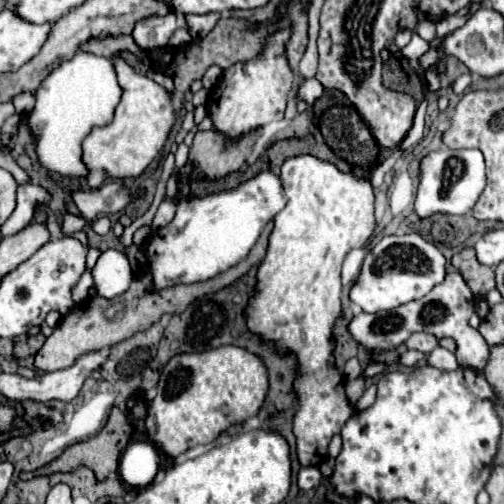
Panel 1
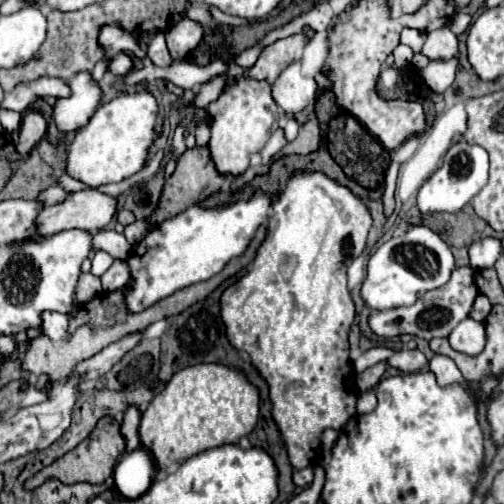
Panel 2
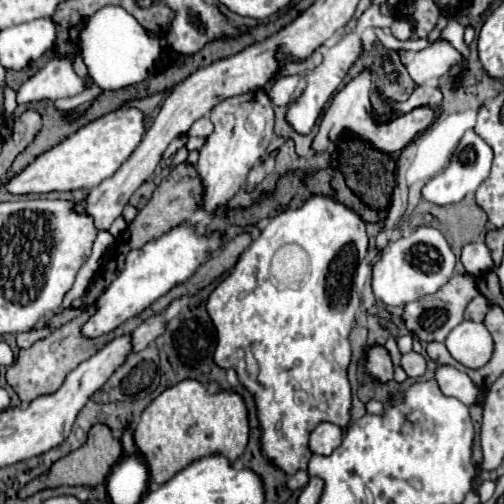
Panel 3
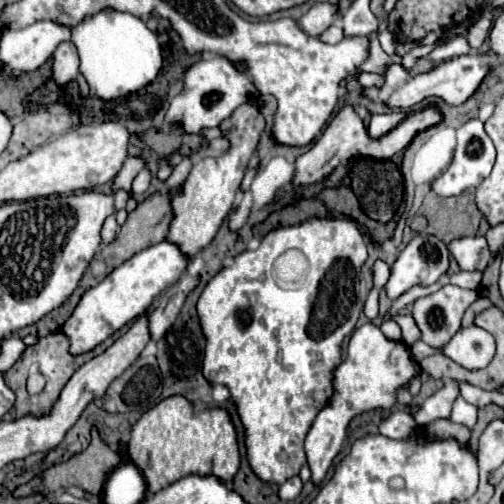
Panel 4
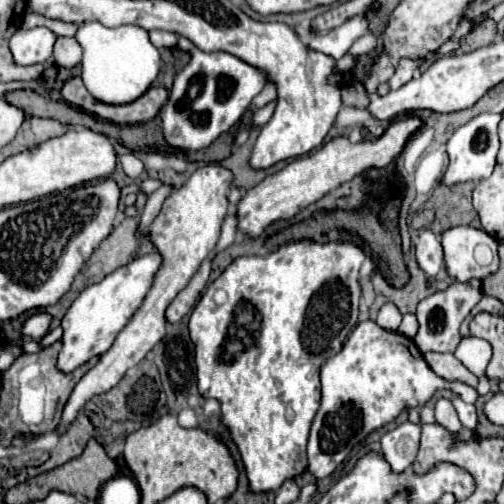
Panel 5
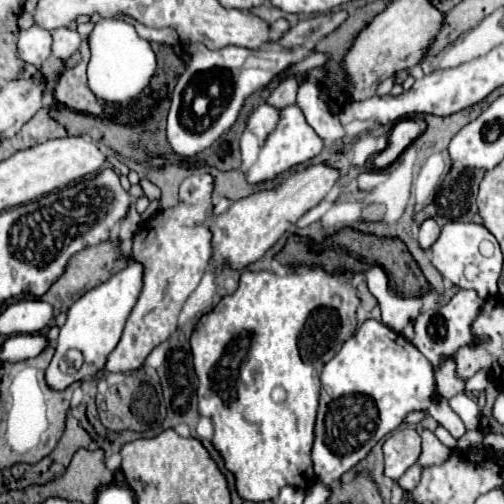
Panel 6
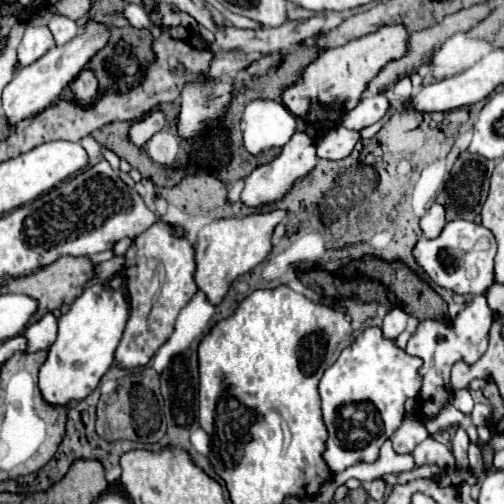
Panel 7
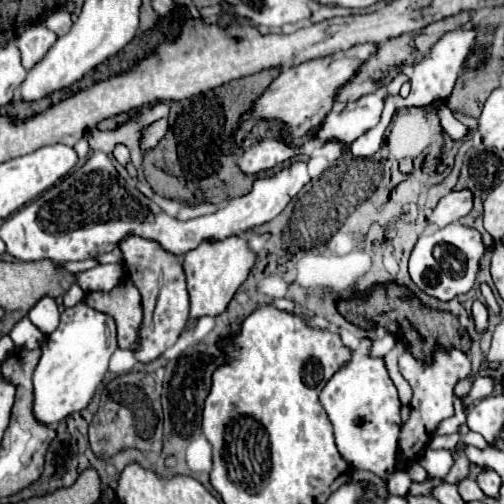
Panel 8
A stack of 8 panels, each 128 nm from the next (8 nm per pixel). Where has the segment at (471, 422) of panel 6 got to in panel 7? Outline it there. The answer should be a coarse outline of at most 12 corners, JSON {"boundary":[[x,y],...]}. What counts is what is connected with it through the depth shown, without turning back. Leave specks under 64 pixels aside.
{"boundary":[[454,390],[450,404],[470,414],[474,406],[468,390]]}

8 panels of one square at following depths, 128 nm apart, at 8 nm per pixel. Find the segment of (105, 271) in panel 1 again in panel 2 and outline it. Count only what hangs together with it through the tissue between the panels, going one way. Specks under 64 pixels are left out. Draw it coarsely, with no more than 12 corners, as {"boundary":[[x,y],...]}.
{"boundary":[[114,260],[102,276],[106,292],[114,292],[128,282],[128,264]]}

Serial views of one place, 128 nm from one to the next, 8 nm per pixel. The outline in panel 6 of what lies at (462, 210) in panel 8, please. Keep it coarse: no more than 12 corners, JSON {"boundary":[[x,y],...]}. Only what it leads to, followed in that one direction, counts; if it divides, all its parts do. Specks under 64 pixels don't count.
{"boundary":[[426,218],[418,232],[424,250],[436,242],[440,226]]}

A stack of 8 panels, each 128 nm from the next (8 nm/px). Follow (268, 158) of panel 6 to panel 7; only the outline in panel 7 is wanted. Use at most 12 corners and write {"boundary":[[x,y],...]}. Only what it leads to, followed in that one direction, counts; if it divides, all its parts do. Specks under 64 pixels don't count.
{"boundary":[[296,132],[282,154],[258,166],[244,206],[282,200],[316,166],[308,136]]}

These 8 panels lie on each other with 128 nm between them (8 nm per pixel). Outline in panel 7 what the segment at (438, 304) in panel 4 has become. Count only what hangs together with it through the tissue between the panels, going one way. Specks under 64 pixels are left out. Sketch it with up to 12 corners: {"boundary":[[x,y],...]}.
{"boundary":[[472,296],[456,320],[424,320],[406,352],[420,358],[418,406],[430,418],[450,398],[452,364],[488,348],[494,312]]}

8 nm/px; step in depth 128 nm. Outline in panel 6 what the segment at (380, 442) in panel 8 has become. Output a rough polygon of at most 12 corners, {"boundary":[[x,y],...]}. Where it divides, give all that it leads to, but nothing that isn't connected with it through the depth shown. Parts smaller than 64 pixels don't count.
{"boundary":[[366,320],[322,370],[312,462],[332,484],[412,410],[434,370]]}

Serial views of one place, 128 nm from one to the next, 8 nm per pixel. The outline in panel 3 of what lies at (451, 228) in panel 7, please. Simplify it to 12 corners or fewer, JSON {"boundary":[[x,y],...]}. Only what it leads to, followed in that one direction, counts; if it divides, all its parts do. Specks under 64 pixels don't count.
{"boundary":[[484,242],[466,244],[460,262],[468,274],[492,270]]}

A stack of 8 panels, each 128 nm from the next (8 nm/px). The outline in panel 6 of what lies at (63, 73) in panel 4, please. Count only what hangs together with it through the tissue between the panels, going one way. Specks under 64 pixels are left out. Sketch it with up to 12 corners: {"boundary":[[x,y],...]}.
{"boundary":[[52,30],[52,54],[68,60],[82,42],[78,30]]}

